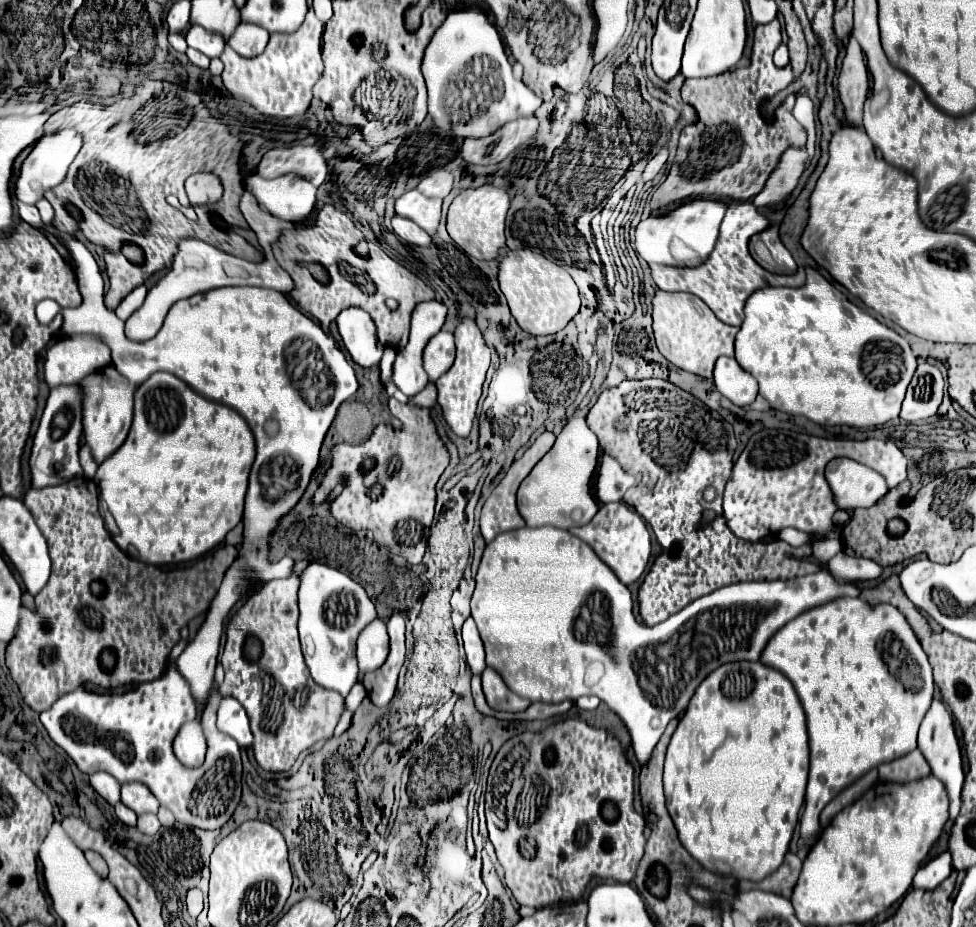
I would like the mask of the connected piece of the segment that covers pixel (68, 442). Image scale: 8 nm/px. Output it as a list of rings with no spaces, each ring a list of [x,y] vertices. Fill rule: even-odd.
[[[71,384],[71,386],[53,388],[51,394],[49,394],[49,398],[47,398],[43,416],[41,416],[41,420],[39,420],[39,426],[37,426],[37,432],[33,434],[33,446],[31,446],[31,456],[29,456],[29,460],[35,460],[37,454],[39,454],[39,450],[41,450],[43,446],[49,446],[49,448],[55,452],[55,462],[63,464],[63,470],[55,474],[61,482],[71,480],[71,478],[75,478],[75,476],[83,476],[83,468],[81,468],[79,456],[77,456],[79,438],[81,438],[79,386],[77,386],[77,384]]]

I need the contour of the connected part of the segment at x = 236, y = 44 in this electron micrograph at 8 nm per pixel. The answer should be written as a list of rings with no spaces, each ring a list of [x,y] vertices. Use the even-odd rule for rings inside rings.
[[[239,24],[239,28],[227,40],[227,44],[243,58],[255,58],[263,54],[267,42],[269,42],[269,32],[255,24]]]

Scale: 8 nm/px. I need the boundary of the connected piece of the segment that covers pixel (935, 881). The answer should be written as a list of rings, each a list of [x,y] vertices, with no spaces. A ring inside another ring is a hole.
[[[941,852],[939,856],[931,858],[927,864],[923,864],[915,878],[913,878],[913,888],[923,888],[923,890],[935,890],[947,876],[951,874],[951,854]]]

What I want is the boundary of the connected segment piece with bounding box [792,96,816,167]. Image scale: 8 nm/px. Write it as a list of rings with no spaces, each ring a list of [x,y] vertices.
[[[796,96],[792,113],[796,120],[807,130],[807,142],[805,147],[809,156],[806,164],[806,167],[808,167],[816,150],[816,125],[813,101],[808,96]]]

